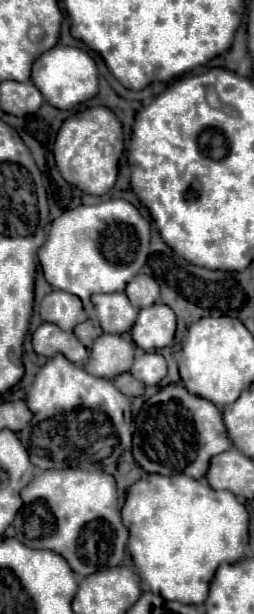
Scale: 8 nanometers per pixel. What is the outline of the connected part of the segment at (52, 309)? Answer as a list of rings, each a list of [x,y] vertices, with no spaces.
[[[52,291],[40,303],[40,315],[48,323],[56,323],[64,331],[72,331],[78,323],[86,321],[82,301],[66,291]]]

